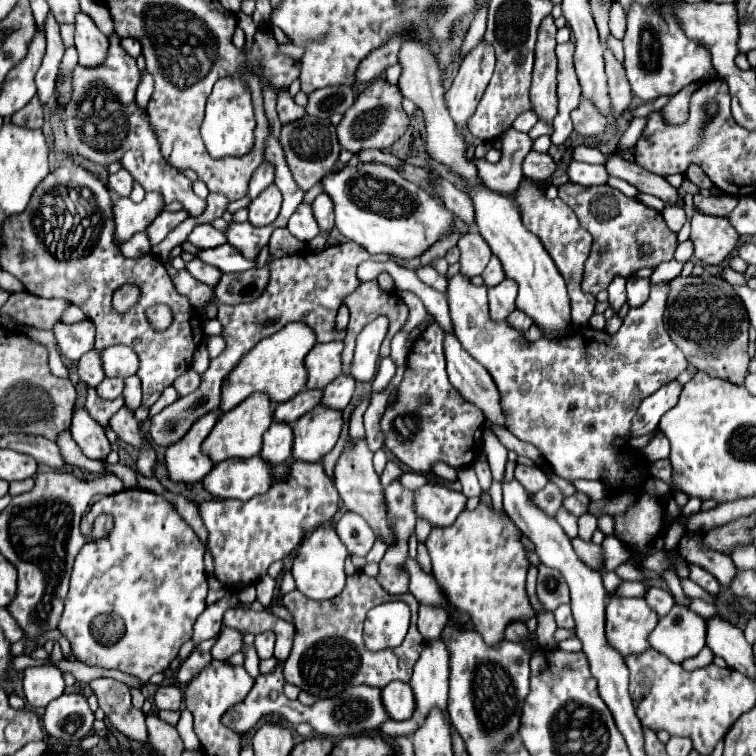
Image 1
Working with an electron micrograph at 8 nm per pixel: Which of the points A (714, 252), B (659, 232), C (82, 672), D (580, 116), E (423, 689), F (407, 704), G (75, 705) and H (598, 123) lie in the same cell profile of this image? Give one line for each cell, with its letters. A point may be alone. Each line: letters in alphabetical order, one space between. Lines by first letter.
A
B
C
D H
E
F
G

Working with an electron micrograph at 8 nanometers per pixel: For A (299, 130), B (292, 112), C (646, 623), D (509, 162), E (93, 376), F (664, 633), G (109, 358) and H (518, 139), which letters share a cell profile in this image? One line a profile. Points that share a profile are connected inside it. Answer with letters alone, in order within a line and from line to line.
A
B
C
D H
E
F
G

